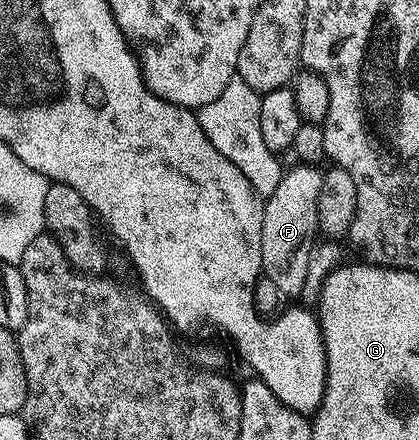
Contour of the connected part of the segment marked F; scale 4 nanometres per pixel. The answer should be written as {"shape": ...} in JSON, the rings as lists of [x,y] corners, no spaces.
{"shape":[[[295,164],[295,167],[284,169],[277,188],[273,188],[273,192],[268,196],[262,203],[263,215],[261,216],[261,268],[263,269],[262,274],[260,274],[257,284],[255,285],[255,309],[260,312],[268,312],[267,310],[275,310],[274,312],[279,312],[284,309],[288,304],[294,303],[296,299],[302,295],[303,285],[307,279],[307,273],[309,272],[309,260],[311,259],[311,254],[315,251],[317,245],[317,237],[320,233],[319,229],[319,217],[317,216],[317,200],[321,196],[321,180],[323,179],[323,170],[320,169],[318,165],[315,164]]]}

